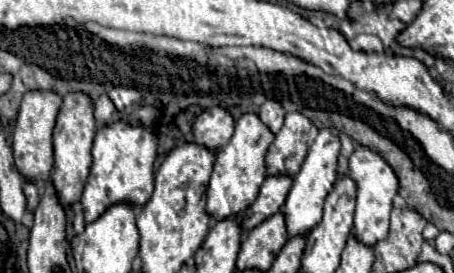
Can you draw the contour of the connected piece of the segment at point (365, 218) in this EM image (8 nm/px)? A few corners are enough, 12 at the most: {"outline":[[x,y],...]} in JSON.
{"outline":[[365,146],[349,158],[357,186],[353,234],[387,236],[399,180]]}

